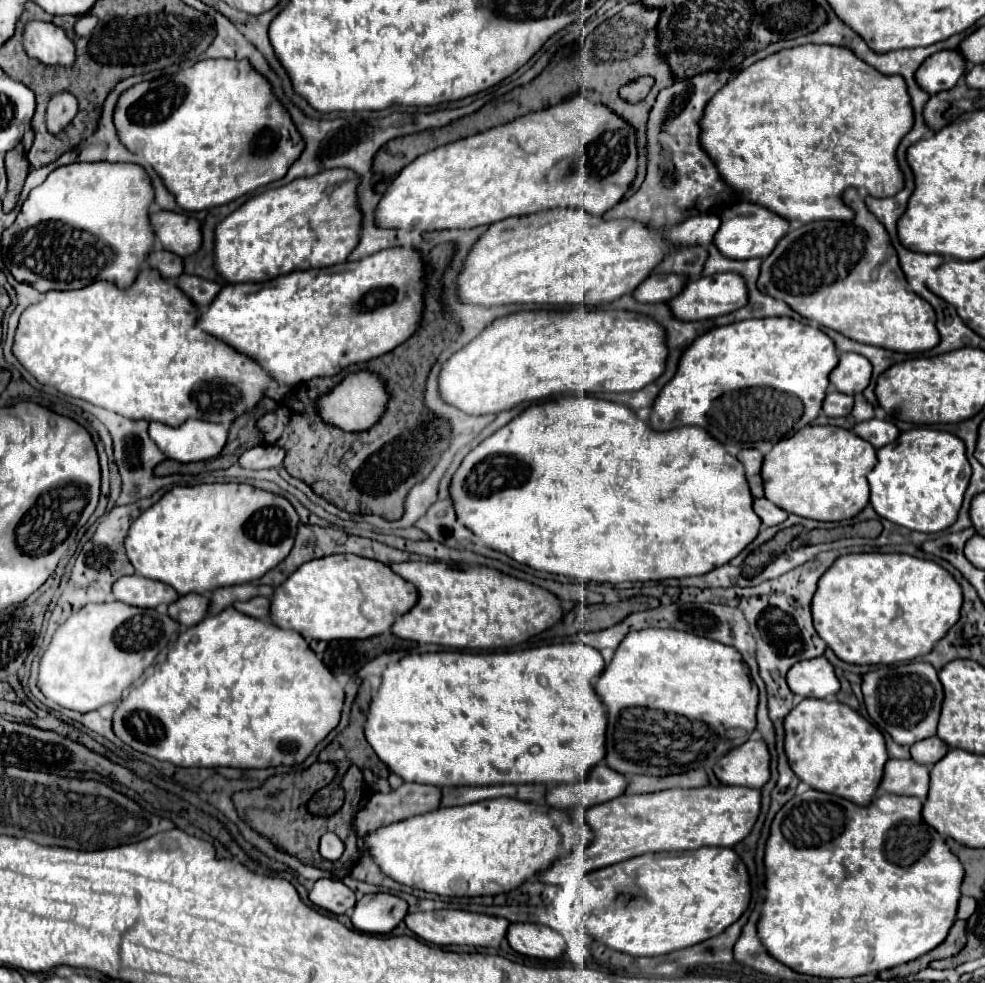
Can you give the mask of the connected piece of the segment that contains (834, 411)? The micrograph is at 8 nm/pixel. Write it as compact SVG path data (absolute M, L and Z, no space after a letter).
M829 391L825 401L823 401L823 413L827 417L847 417L853 409L853 397L843 395L839 391Z

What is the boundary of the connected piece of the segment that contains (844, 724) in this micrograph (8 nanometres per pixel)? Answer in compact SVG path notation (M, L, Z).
M803 699L799 705L791 709L787 719L783 721L785 727L785 741L783 749L789 759L789 765L793 773L813 789L819 789L823 793L843 795L845 799L851 799L851 803L867 805L871 803L875 789L883 775L883 765L889 759L885 751L885 739L881 731L871 725L865 717L861 717L851 707L839 703L839 701L825 701L825 699Z

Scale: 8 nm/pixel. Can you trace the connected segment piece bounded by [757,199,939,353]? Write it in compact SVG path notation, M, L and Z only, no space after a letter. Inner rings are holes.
M863 199L861 209L855 209L855 217L849 223L815 221L789 231L761 261L757 287L765 295L787 303L801 317L809 319L815 327L833 329L865 345L875 345L899 353L921 353L933 349L939 343L933 307L909 289L887 231L875 219L875 215L867 211Z

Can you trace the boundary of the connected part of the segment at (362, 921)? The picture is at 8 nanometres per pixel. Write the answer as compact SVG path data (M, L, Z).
M377 893L363 895L351 913L351 923L357 931L387 935L407 915L407 903L395 895Z

